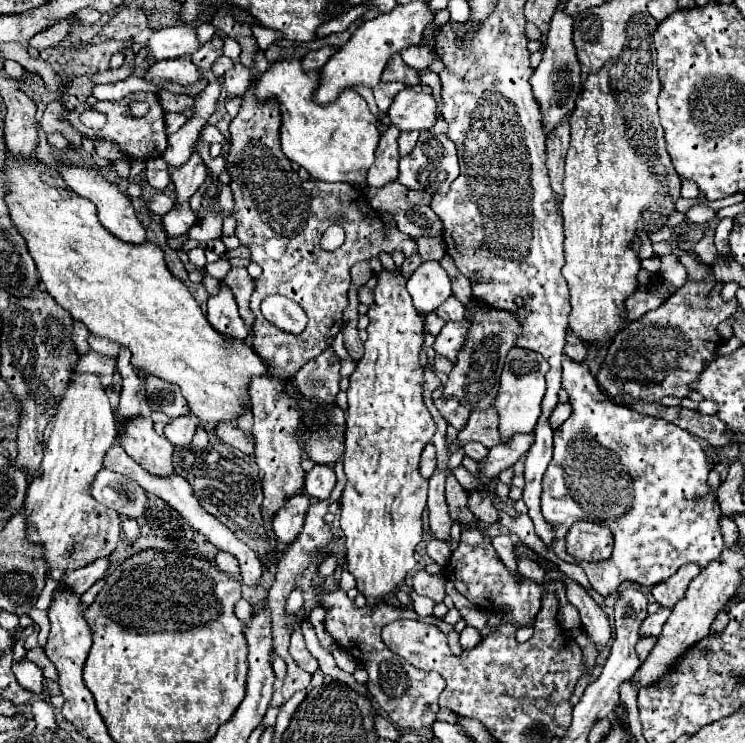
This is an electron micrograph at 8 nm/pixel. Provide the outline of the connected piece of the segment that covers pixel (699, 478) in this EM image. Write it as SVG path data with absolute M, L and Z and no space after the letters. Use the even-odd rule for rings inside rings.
M564 358L562 388L568 390L572 414L554 432L554 458L542 484L542 514L554 528L554 544L550 544L548 550L554 552L560 560L572 562L564 542L568 528L582 518L606 524L616 538L616 558L602 562L582 561L592 588L602 596L608 596L626 580L638 582L640 586L654 586L662 580L668 580L686 562L698 562L704 568L710 560L718 558L724 548L718 526L720 508L716 504L714 492L710 492L706 484L712 466L704 454L702 444L688 430L682 430L672 422L644 416L606 400L584 362ZM574 498L584 498L584 510Z

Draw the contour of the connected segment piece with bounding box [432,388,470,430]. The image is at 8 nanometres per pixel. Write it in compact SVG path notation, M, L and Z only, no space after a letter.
M436 388L436 390L432 392L432 398L434 398L434 404L436 404L436 408L440 410L440 414L442 414L452 426L456 426L458 430L464 428L464 424L468 422L468 416L470 416L470 410L468 410L468 408L464 408L462 404L458 404L458 400L454 400L454 398L446 400L446 398L442 396L442 388Z

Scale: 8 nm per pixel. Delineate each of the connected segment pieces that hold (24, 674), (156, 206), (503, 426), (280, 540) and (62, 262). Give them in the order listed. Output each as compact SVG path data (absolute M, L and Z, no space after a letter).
M22 658L22 660L14 662L12 664L12 672L14 672L16 680L20 682L20 686L32 690L34 694L44 692L44 686L42 686L42 682L44 682L42 670L34 662L30 662L28 658Z
M156 194L150 198L150 212L154 214L166 214L174 208L174 200L166 194Z
M512 348L508 352L506 368L502 370L502 378L500 378L500 390L494 400L494 408L500 420L498 430L502 444L510 444L514 434L524 434L534 430L536 420L540 418L540 402L546 390L546 382L544 382L546 372L548 372L548 364L538 352L526 348Z
M298 494L284 504L284 510L278 510L272 520L272 530L276 534L276 544L288 546L294 544L294 538L304 528L304 518L310 502L306 494Z
M8 156L6 188L10 216L28 244L28 252L38 266L46 292L50 292L50 296L54 296L54 300L74 316L74 320L84 322L92 336L104 336L128 348L134 356L136 370L180 386L182 396L188 400L190 412L198 422L232 422L250 408L250 404L242 404L240 398L248 394L252 376L266 376L268 368L264 360L254 352L250 342L230 340L230 336L222 336L212 328L184 282L170 274L164 254L156 244L144 242L142 246L136 246L116 240L116 236L104 230L98 222L94 204L76 196L76 192L70 192L62 176L44 164L18 164Z

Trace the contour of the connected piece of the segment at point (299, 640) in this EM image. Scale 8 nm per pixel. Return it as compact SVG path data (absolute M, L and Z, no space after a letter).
M298 630L292 634L292 640L290 640L290 656L302 670L306 670L310 674L314 674L318 670L318 660L314 660L314 656L310 656L310 652L304 646L304 638Z

